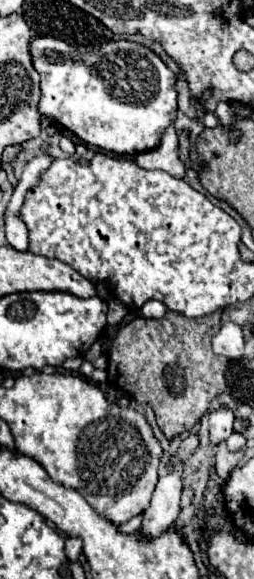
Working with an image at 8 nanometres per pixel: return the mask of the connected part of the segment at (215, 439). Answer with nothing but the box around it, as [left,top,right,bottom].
[209,408,233,446]

